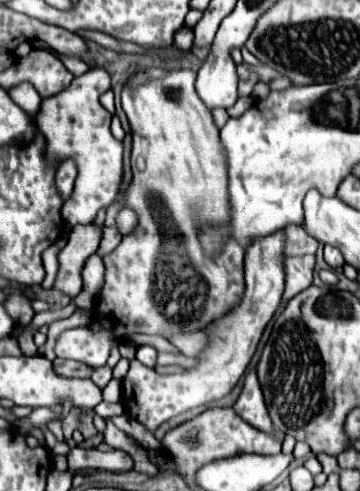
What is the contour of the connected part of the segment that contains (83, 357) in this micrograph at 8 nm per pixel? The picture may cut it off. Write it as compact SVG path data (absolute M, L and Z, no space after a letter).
M148 68L144 72L138 72L132 75L122 89L121 104L128 116L130 128L132 128L132 172L134 172L134 182L126 192L124 204L134 208L134 212L138 212L138 232L134 232L134 236L126 236L116 250L112 250L108 256L104 256L104 264L106 264L106 274L104 274L104 286L98 298L98 306L96 312L100 316L98 322L102 324L102 332L92 334L88 332L88 328L78 328L78 330L66 330L56 338L56 346L54 352L58 358L72 358L78 362L84 362L88 366L104 366L110 355L110 344L112 340L122 340L128 334L134 332L144 332L144 334L178 334L178 332L194 332L194 330L202 330L202 326L206 326L208 322L222 318L234 304L238 304L238 300L242 298L244 292L244 252L242 248L238 248L238 244L230 244L230 248L226 248L226 252L222 252L222 256L216 256L214 260L206 260L206 256L202 256L202 246L198 244L198 236L194 232L194 212L198 210L202 216L202 220L226 220L226 164L224 164L224 156L222 156L222 146L218 140L218 128L214 126L212 114L210 110L202 104L202 100L198 98L196 90L194 90L194 82L196 82L196 72L194 70L164 70L164 68Z

